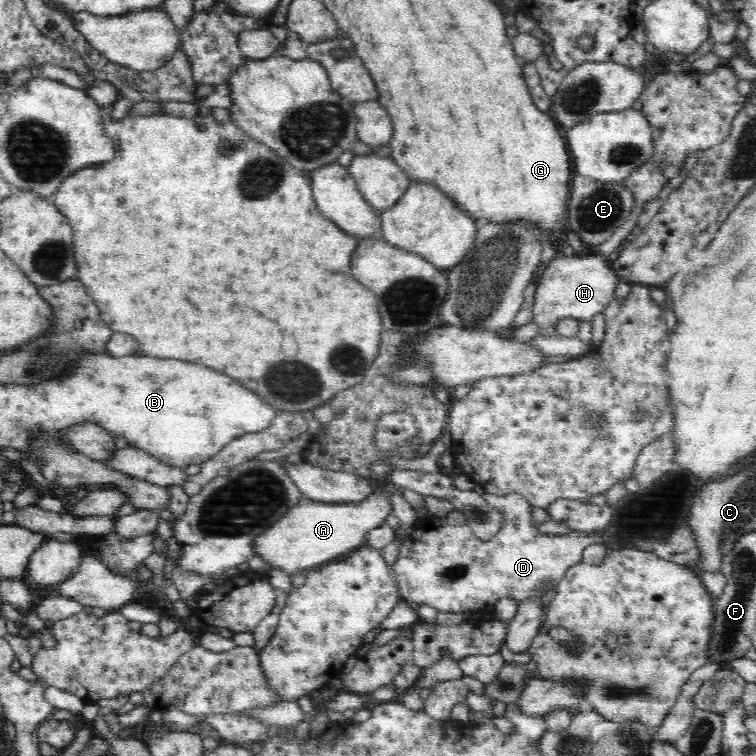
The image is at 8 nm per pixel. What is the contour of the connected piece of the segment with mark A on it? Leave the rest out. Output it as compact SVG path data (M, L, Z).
M381 488L360 504L324 504L303 500L292 506L284 516L253 536L251 552L272 570L296 574L318 568L331 560L345 556L359 546L366 545L366 533L392 514L391 494Z

